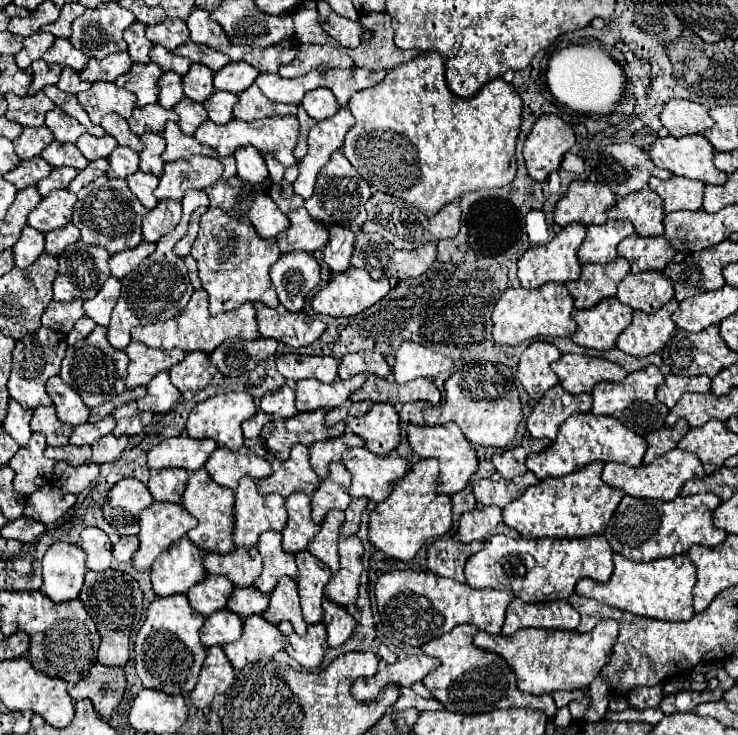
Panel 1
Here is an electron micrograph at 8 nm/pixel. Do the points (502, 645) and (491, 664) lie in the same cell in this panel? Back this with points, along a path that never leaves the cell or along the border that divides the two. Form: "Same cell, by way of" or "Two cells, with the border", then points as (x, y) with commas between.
Two cells, with the border (479, 631), (474, 638), (474, 644), (482, 650), (494, 652), (494, 654), (501, 656), (505, 663), (514, 671), (518, 690), (536, 696)

